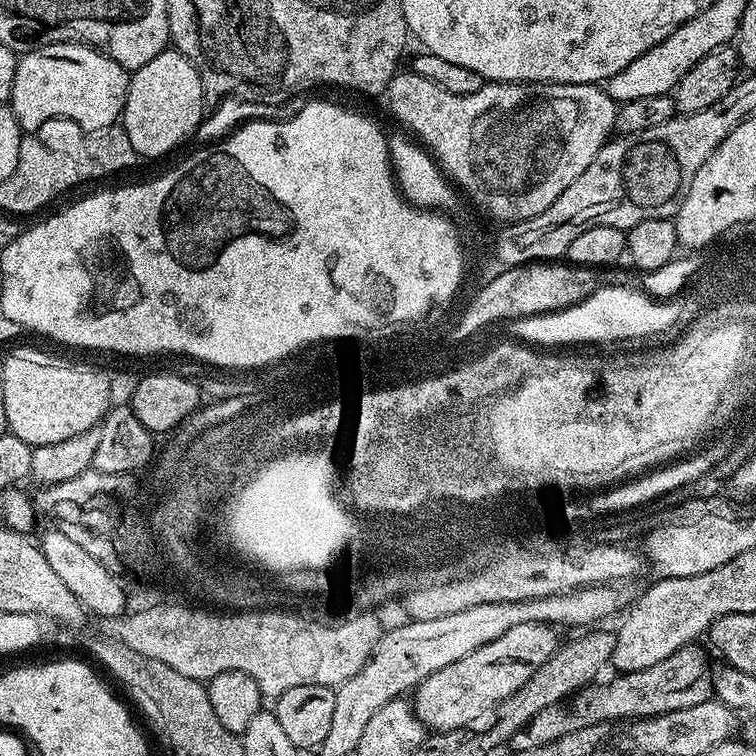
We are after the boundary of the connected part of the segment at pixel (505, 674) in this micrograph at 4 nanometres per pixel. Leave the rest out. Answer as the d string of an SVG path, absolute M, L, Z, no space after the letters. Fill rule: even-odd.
M523 624L512 626L502 634L502 638L494 638L494 642L486 642L486 646L478 646L466 654L466 658L458 658L458 662L450 662L450 666L442 666L430 678L426 678L414 690L414 707L416 717L425 729L433 733L449 732L455 728L469 728L478 718L492 712L498 702L510 698L560 647L561 637L556 637L557 629L550 624Z

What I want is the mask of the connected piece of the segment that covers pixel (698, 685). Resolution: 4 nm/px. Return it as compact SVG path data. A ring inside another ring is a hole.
M687 644L682 650L675 651L669 658L662 659L655 666L646 670L619 673L614 679L604 682L593 682L574 694L568 705L559 704L546 707L510 739L509 749L515 753L518 750L537 749L548 745L564 734L580 730L585 726L610 724L612 720L628 718L637 720L650 718L668 711L691 708L711 699L714 692L712 665L700 644Z

